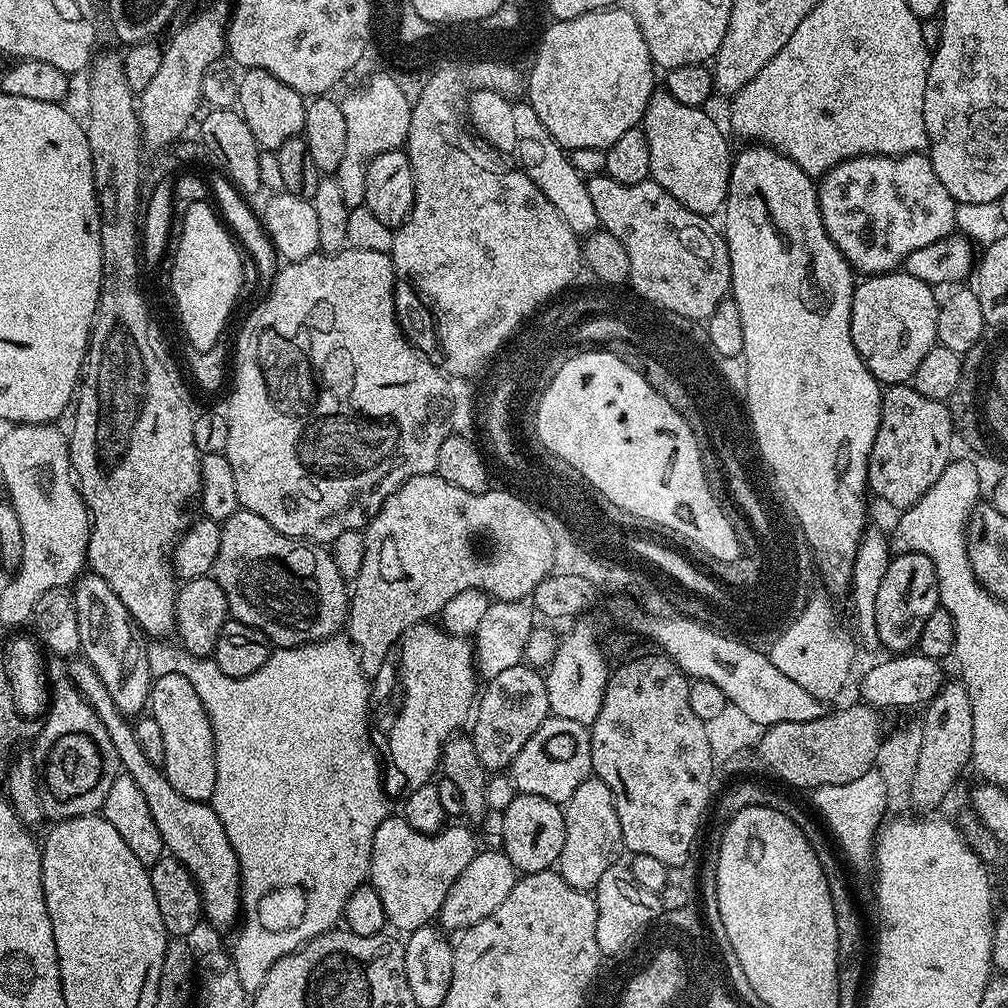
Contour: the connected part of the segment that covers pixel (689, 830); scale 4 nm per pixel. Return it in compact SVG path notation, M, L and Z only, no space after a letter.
M661 656L659 660L640 660L634 662L630 658L625 659L625 664L620 664L608 673L608 681L602 694L602 706L598 710L598 718L594 718L590 725L590 754L592 755L592 770L596 777L606 786L610 786L610 794L614 794L614 806L618 810L618 826L622 826L622 842L625 849L632 856L647 854L658 858L669 869L681 866L682 862L693 859L692 847L696 844L696 835L700 832L700 823L704 820L704 811L710 808L714 800L712 779L708 776L708 763L710 760L710 745L707 737L707 726L705 720L694 714L690 706L690 680L684 675L674 661Z

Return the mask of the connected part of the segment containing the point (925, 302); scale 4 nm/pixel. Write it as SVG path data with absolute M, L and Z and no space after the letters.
M897 270L895 272L881 272L879 276L868 276L852 289L852 317L850 318L850 334L854 338L854 346L862 358L864 365L874 374L874 378L881 385L907 384L918 370L918 362L930 354L938 341L938 296L934 293L933 285L914 278L909 272Z

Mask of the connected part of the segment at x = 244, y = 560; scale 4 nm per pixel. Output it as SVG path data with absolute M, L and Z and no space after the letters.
M236 511L229 520L223 521L220 529L220 542L218 544L218 558L214 562L211 575L216 577L218 586L222 586L222 594L226 594L228 614L231 619L242 622L246 626L254 626L254 630L262 630L266 638L271 640L276 648L296 648L299 644L310 644L318 640L325 640L328 636L337 635L345 627L350 607L350 588L342 574L338 574L338 566L334 566L331 551L320 546L313 546L307 540L296 540L293 536L282 534L266 522L266 518L258 518L258 514Z

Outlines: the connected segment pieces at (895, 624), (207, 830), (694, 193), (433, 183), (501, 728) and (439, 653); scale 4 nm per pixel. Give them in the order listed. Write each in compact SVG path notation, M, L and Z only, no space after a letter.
M901 551L901 556L893 555L886 570L885 577L879 587L878 598L875 599L876 629L881 645L892 654L908 654L920 643L922 626L926 626L926 618L941 607L942 576L938 564L928 557L927 551Z
M84 658L73 659L69 664L72 665L66 672L67 679L76 685L86 702L90 702L94 714L98 714L102 726L106 726L106 734L110 734L110 742L114 742L114 750L120 755L121 769L138 782L138 790L142 790L146 806L150 806L150 814L154 814L154 826L158 826L162 834L165 849L188 868L200 891L203 919L216 928L231 929L242 916L240 863L234 854L234 846L230 846L230 838L226 838L226 830L222 830L222 822L218 822L218 814L214 814L211 803L182 798L182 794L170 786L163 771L149 762L138 742L135 727L129 717L118 710L94 666Z
M656 90L644 111L642 127L646 142L650 142L651 179L678 198L686 210L712 218L728 199L734 152L728 149L726 132L724 137L723 130L706 113L704 108L682 106L682 102L666 90Z
M413 103L406 151L414 174L414 206L410 210L408 219L393 231L390 253L397 277L401 281L408 280L409 286L424 299L425 309L437 309L438 315L435 317L438 319L438 326L434 330L434 336L440 339L439 351L448 359L451 369L456 372L468 372L473 369L475 363L485 360L485 357L496 349L496 344L501 344L504 340L504 332L508 332L508 328L512 328L512 324L516 324L516 320L520 320L520 316L524 316L524 312L528 312L528 308L532 308L536 300L544 300L548 292L555 292L560 285L564 284L568 273L568 261L572 258L572 247L578 239L576 233L570 230L570 226L566 226L562 214L554 210L550 198L546 198L546 194L542 194L542 190L538 190L538 186L534 186L532 180L522 178L519 171L516 171L517 173L496 172L495 166L492 165L490 154L492 152L483 143L474 146L476 139L477 137L471 131L456 132L452 124L436 124L436 112L428 112L428 108L419 108Z
M521 662L510 666L510 670L502 670L502 674L491 677L485 683L488 684L485 688L483 685L474 708L470 735L474 750L478 750L478 758L489 773L495 774L499 768L507 769L512 765L514 758L519 757L518 750L522 750L522 746L534 738L538 726L548 720L550 698L546 694L544 677L545 673L539 667Z
M443 630L435 631L421 634L420 640L424 644L413 650L412 657L405 662L401 672L396 665L397 657L388 656L386 662L382 662L382 670L378 670L370 688L372 746L376 749L382 769L384 790L392 798L407 796L409 792L418 790L418 786L429 783L437 775L445 742L463 729L460 727L463 726L464 719L465 724L469 719L470 709L478 696L478 673L473 641L463 636L449 636Z

